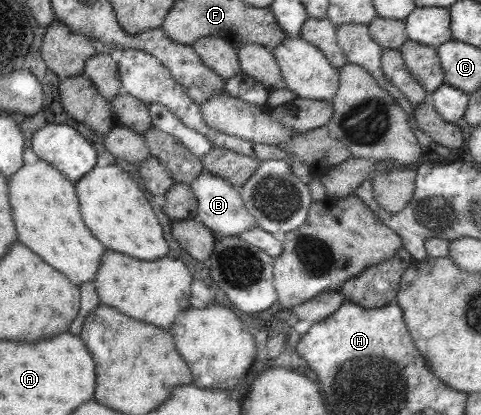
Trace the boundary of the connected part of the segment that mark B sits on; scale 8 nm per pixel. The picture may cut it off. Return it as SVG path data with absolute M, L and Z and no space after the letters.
M204 170L189 185L197 201L195 219L212 232L215 231L223 237L238 236L241 232L255 227L255 219L250 213L247 213L238 187Z

